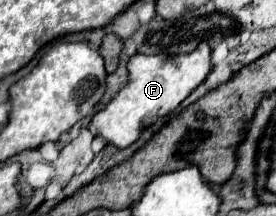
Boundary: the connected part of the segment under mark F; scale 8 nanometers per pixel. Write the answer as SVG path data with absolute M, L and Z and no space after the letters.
M200 43L188 55L132 55L128 59L128 83L110 99L110 103L92 117L90 131L102 135L118 149L130 147L148 121L156 123L174 111L210 73L212 49Z

